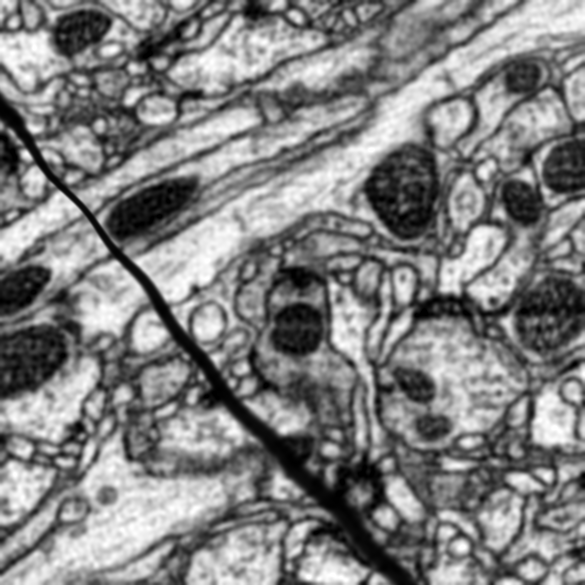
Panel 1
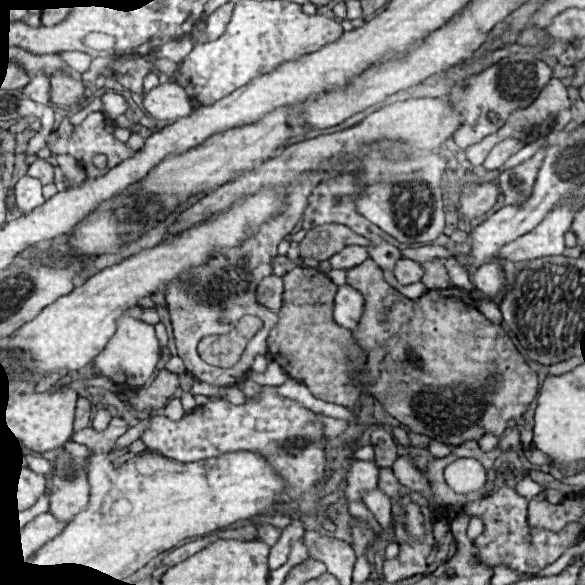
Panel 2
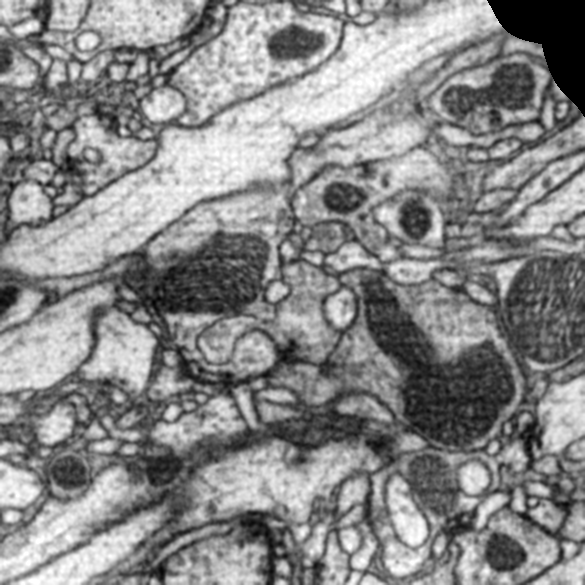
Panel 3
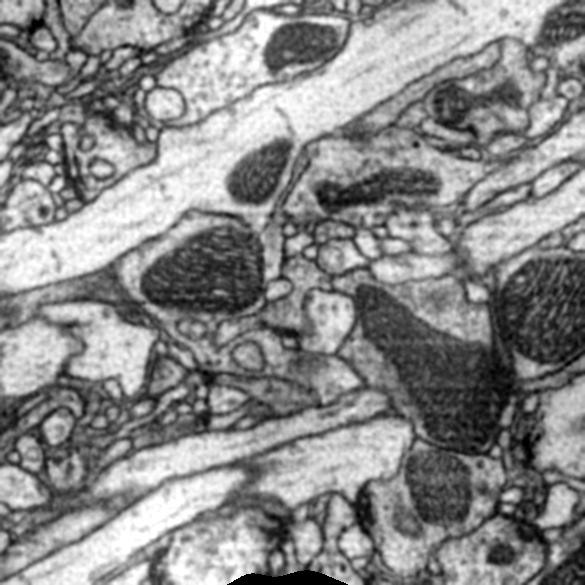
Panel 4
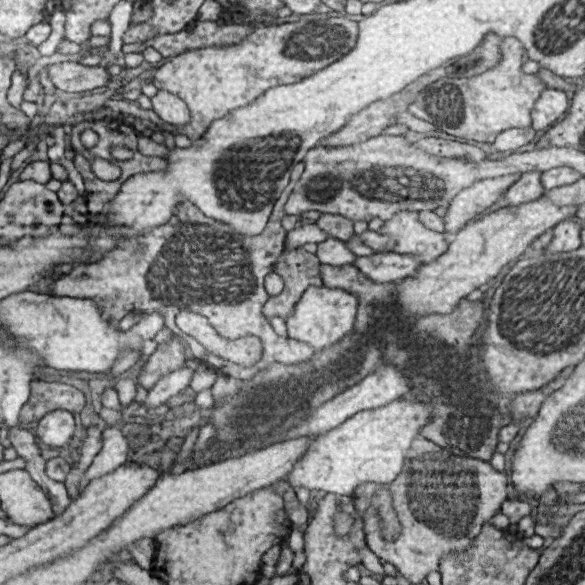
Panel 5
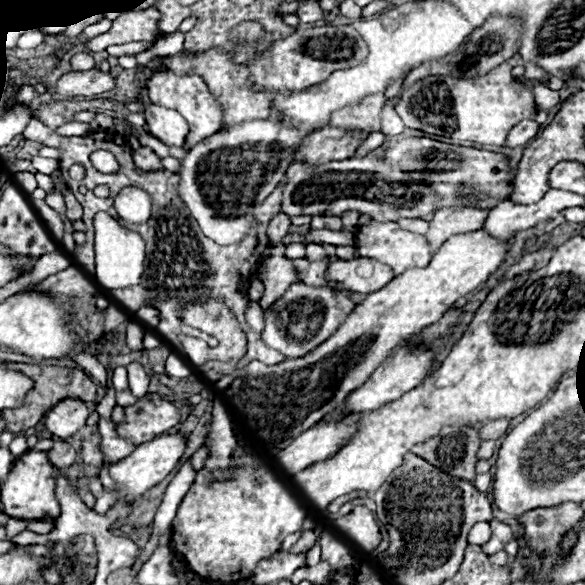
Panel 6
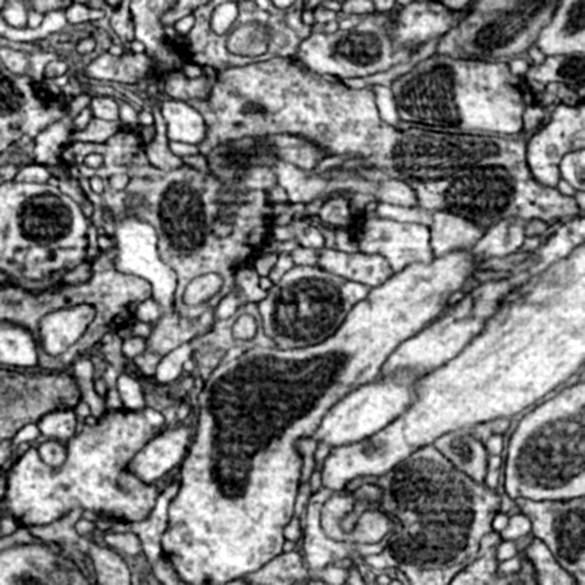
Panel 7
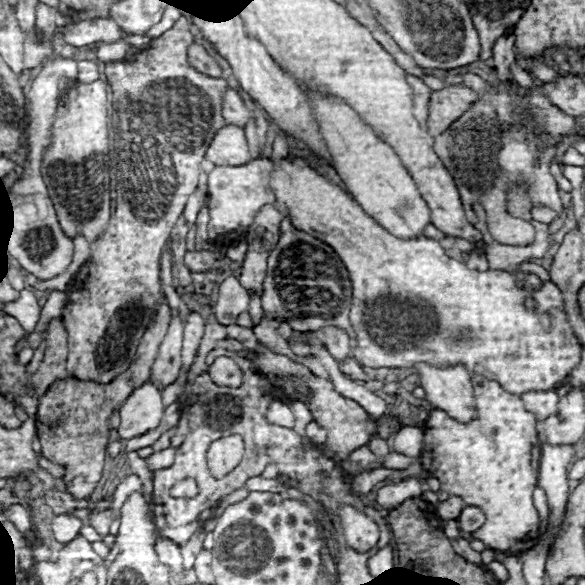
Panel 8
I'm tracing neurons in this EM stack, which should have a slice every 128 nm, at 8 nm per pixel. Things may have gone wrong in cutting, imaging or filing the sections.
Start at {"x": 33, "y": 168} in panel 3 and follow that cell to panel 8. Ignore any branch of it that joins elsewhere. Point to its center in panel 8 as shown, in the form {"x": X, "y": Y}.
{"x": 202, "y": 564}

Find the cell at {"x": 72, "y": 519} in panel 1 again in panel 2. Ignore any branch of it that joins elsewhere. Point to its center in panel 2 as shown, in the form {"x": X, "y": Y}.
{"x": 70, "y": 495}

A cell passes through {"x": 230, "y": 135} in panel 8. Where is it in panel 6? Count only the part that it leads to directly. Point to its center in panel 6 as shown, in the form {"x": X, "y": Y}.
{"x": 454, "y": 221}

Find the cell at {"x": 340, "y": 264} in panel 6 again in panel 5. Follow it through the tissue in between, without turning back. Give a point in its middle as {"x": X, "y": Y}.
{"x": 381, "y": 268}

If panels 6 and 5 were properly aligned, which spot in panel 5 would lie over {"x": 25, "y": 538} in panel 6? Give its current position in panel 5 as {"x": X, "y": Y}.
{"x": 19, "y": 543}

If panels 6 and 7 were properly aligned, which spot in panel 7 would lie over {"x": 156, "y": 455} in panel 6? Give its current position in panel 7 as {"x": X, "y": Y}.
{"x": 142, "y": 467}

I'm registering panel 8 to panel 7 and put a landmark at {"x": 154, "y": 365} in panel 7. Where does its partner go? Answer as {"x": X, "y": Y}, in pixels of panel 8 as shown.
{"x": 378, "y": 423}

